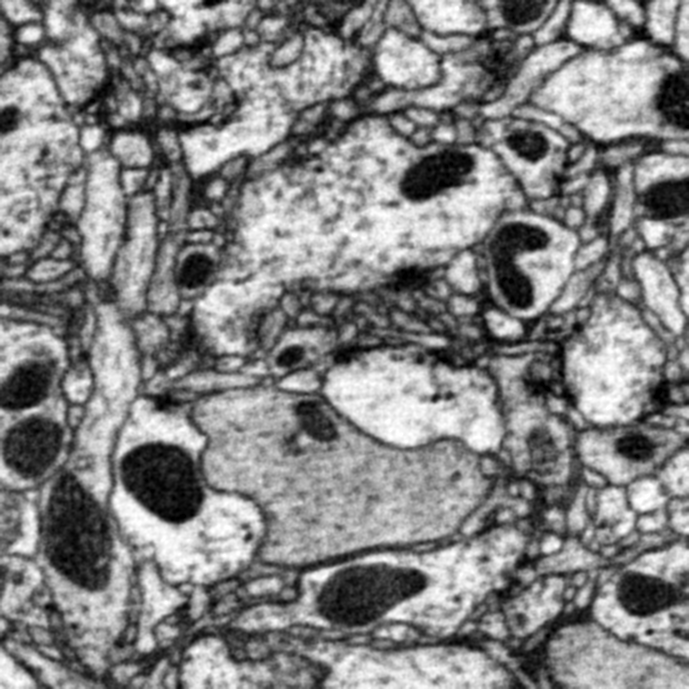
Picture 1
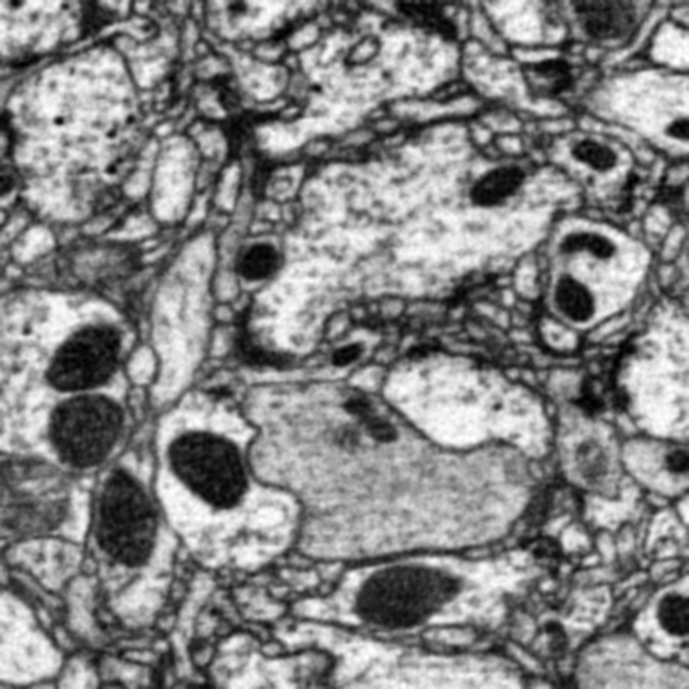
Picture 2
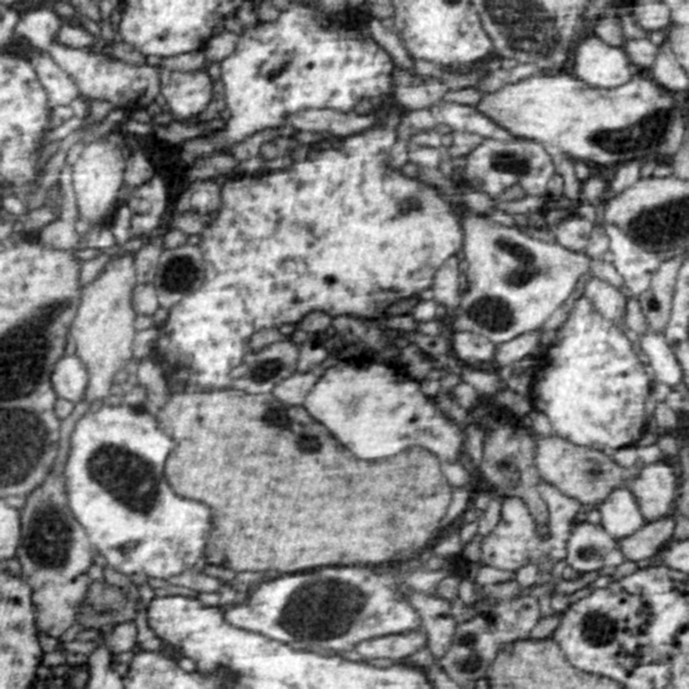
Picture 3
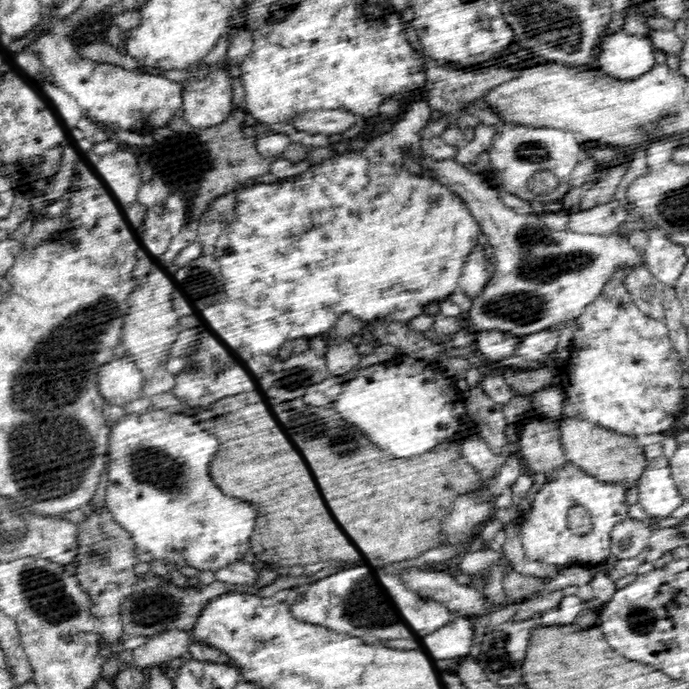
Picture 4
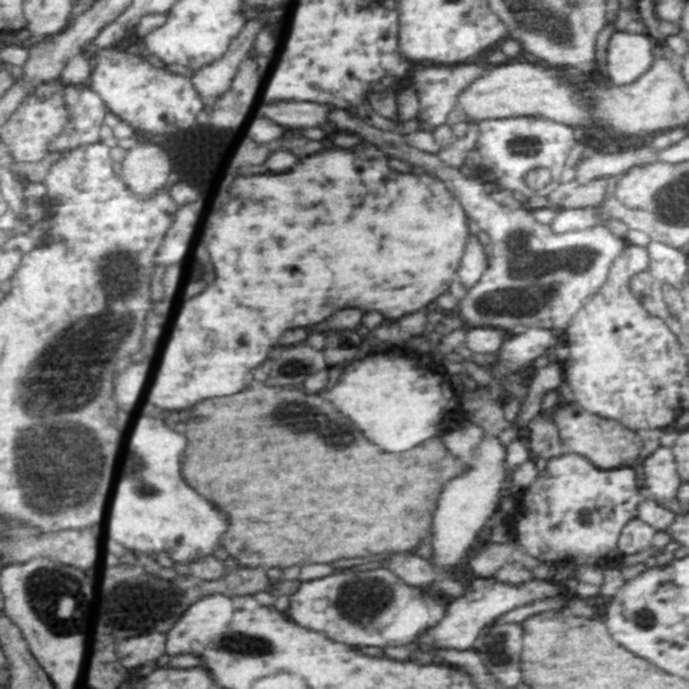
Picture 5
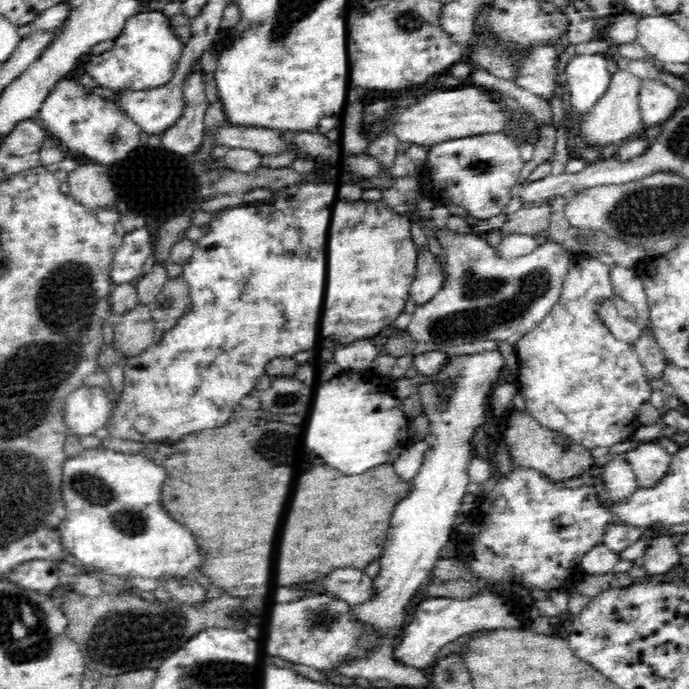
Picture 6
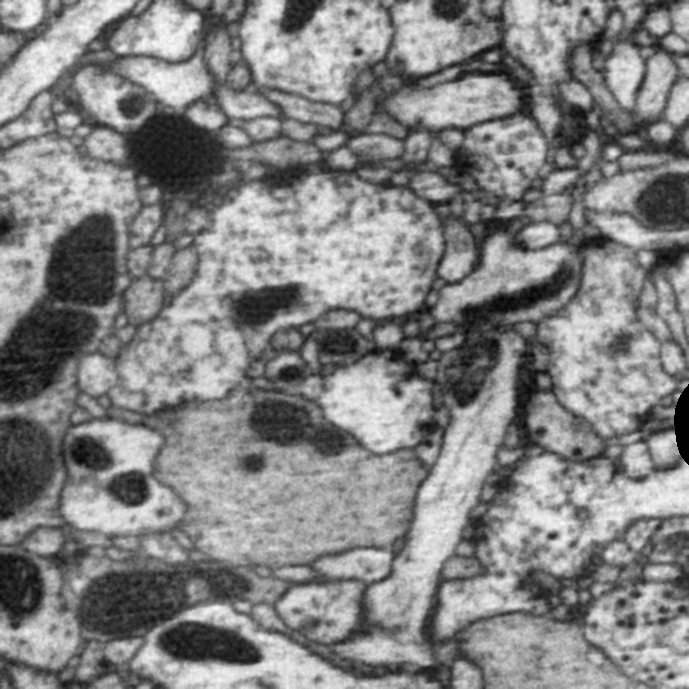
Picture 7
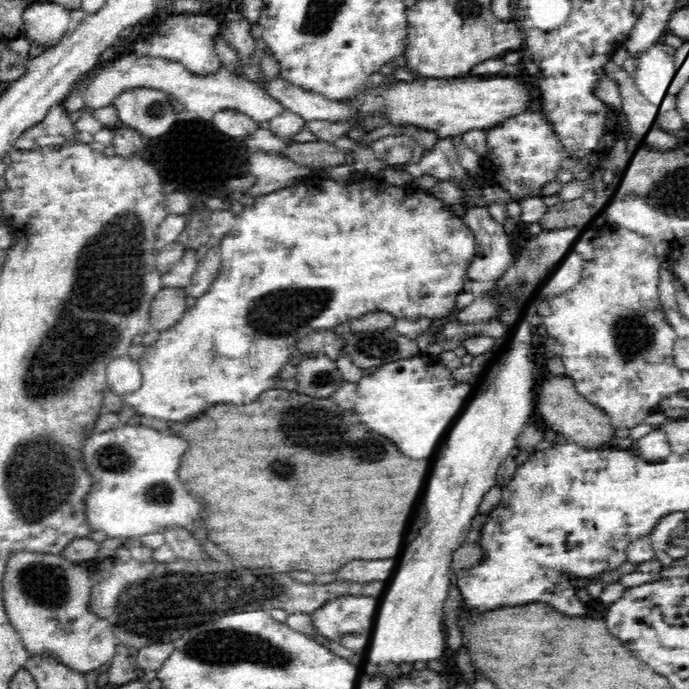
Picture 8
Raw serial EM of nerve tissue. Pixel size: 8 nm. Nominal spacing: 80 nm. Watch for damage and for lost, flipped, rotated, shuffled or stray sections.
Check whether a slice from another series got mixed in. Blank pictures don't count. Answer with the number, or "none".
none

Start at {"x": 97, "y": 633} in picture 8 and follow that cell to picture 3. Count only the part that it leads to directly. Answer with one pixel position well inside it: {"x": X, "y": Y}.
{"x": 4, "y": 621}

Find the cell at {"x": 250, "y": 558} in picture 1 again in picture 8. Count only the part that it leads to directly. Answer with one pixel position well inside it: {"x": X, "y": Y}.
{"x": 135, "y": 490}

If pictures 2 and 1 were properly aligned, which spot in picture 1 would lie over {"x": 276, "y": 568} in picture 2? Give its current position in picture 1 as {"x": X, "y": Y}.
{"x": 231, "y": 575}

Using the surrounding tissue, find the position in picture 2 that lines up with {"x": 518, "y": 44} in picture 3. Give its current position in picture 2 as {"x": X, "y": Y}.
{"x": 598, "y": 32}

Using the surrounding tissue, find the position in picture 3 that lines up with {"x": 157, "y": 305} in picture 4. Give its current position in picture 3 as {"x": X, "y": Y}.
{"x": 113, "y": 303}

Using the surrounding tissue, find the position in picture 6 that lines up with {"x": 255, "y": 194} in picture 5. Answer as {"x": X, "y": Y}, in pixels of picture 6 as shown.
{"x": 235, "y": 225}

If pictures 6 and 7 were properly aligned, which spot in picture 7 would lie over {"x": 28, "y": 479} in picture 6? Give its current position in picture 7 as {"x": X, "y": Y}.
{"x": 37, "y": 444}

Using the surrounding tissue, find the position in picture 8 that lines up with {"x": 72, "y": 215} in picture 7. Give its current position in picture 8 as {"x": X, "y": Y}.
{"x": 97, "y": 221}

